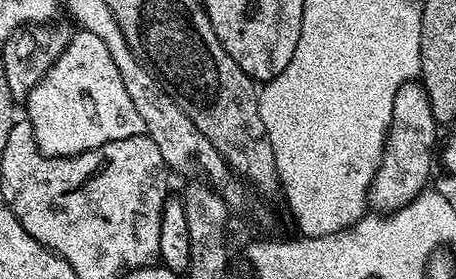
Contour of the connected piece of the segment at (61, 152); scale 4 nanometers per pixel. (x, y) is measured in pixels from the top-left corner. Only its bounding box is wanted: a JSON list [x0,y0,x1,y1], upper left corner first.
[26,30,144,159]

